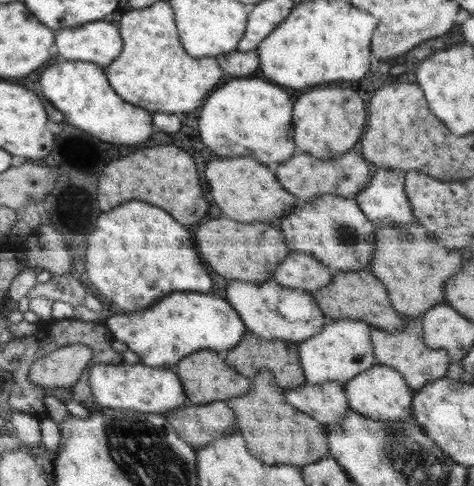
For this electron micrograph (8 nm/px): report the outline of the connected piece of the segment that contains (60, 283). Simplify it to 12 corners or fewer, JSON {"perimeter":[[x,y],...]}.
{"perimeter":[[70,273],[52,275],[28,299],[62,300],[81,307],[86,290]]}

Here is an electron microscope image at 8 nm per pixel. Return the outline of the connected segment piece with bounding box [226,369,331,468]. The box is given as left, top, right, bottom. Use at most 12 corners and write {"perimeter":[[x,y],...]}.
{"perimeter":[[263,369],[226,401],[250,454],[300,468],[330,456],[325,426]]}

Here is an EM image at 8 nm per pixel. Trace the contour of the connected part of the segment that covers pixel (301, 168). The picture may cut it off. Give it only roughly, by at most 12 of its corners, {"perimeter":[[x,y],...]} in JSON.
{"perimeter":[[354,149],[332,160],[297,151],[278,165],[299,202],[355,199],[371,178]]}

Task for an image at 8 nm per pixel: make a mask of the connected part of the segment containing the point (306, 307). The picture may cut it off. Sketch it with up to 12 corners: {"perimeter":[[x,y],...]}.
{"perimeter":[[233,279],[227,301],[266,340],[300,343],[327,321],[314,294]]}

